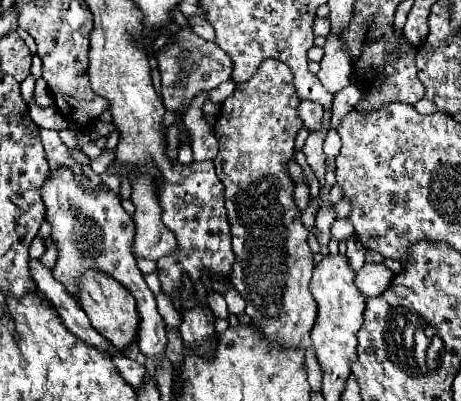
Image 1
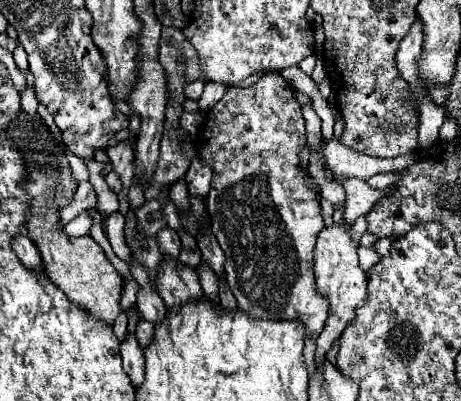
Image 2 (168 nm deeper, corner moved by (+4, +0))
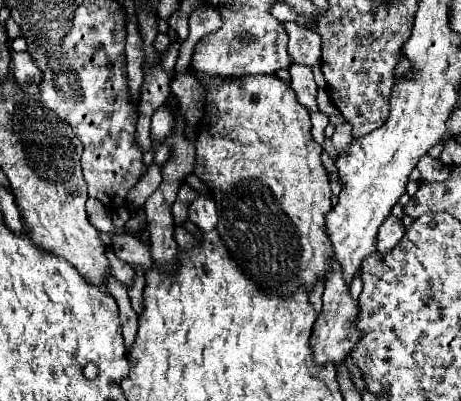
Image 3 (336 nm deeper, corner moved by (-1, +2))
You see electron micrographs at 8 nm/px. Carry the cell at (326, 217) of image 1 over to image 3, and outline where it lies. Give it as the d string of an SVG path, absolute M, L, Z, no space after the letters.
M291 65L291 87L297 93L297 99L301 105L307 107L309 113L317 113L317 85L313 79L313 69L309 65Z

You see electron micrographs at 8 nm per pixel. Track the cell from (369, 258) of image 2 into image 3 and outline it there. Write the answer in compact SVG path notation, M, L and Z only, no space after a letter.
M389 217L381 229L379 229L379 235L377 235L377 249L379 253L389 253L403 237L403 225L401 225L401 219L397 217Z

